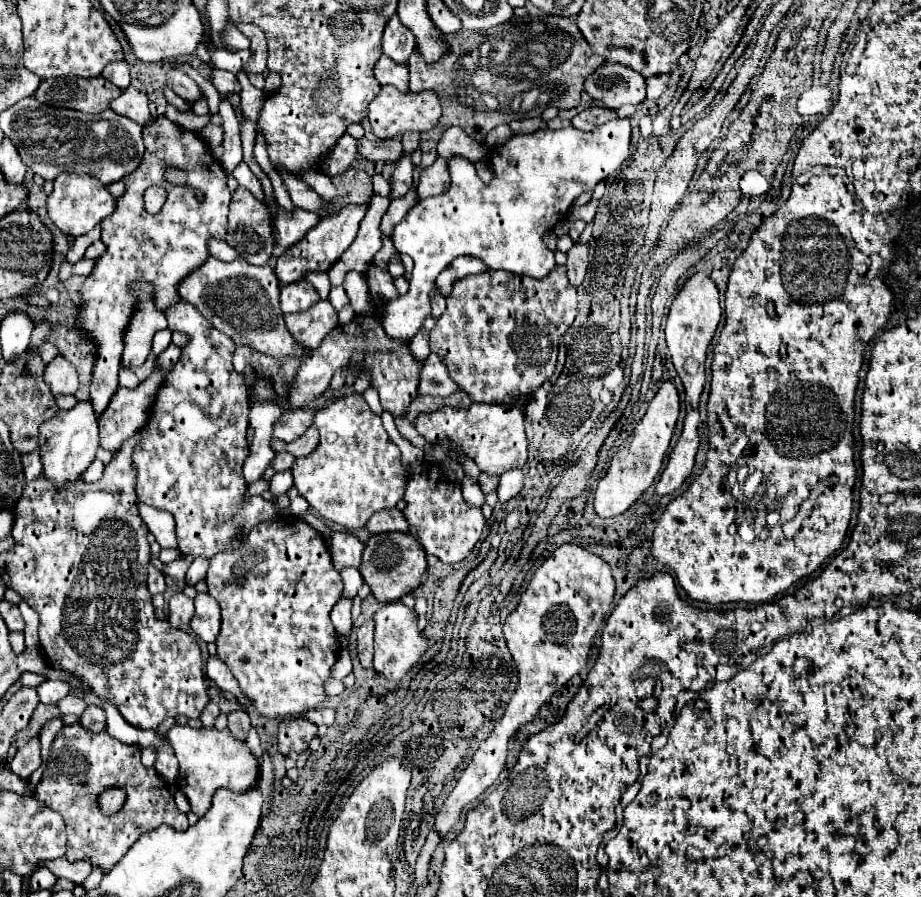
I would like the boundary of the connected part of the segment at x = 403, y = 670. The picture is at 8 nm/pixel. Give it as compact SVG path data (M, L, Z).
M402 602L382 606L374 616L374 670L390 682L400 682L412 666L416 666L428 650L428 638L418 628L418 616Z

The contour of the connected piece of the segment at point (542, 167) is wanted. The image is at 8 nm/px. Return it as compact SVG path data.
M614 118L594 132L582 132L576 128L562 128L562 130L536 130L524 136L512 136L502 146L492 149L491 163L494 177L490 183L484 184L472 162L464 158L448 160L452 186L446 194L430 196L418 200L416 206L406 214L406 218L394 228L392 242L398 254L408 254L414 260L410 290L398 300L390 300L382 308L382 328L384 332L400 342L410 342L410 338L422 328L426 316L430 316L430 290L434 288L436 276L450 266L450 262L458 256L472 256L480 258L492 270L506 270L524 274L530 278L544 278L556 266L554 252L546 248L542 236L550 232L564 216L568 214L574 198L578 198L586 190L594 190L600 180L606 180L612 172L616 172L622 162L630 154L630 118Z

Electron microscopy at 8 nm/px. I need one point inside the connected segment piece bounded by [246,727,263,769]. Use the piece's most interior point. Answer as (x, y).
(253, 741)

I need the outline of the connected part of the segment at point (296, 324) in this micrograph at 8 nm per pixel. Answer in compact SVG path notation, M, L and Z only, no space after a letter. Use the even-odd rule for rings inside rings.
M320 302L304 312L296 314L284 314L286 328L296 338L296 342L302 346L304 352L312 352L320 346L324 336L336 328L338 314L332 308L330 302Z

